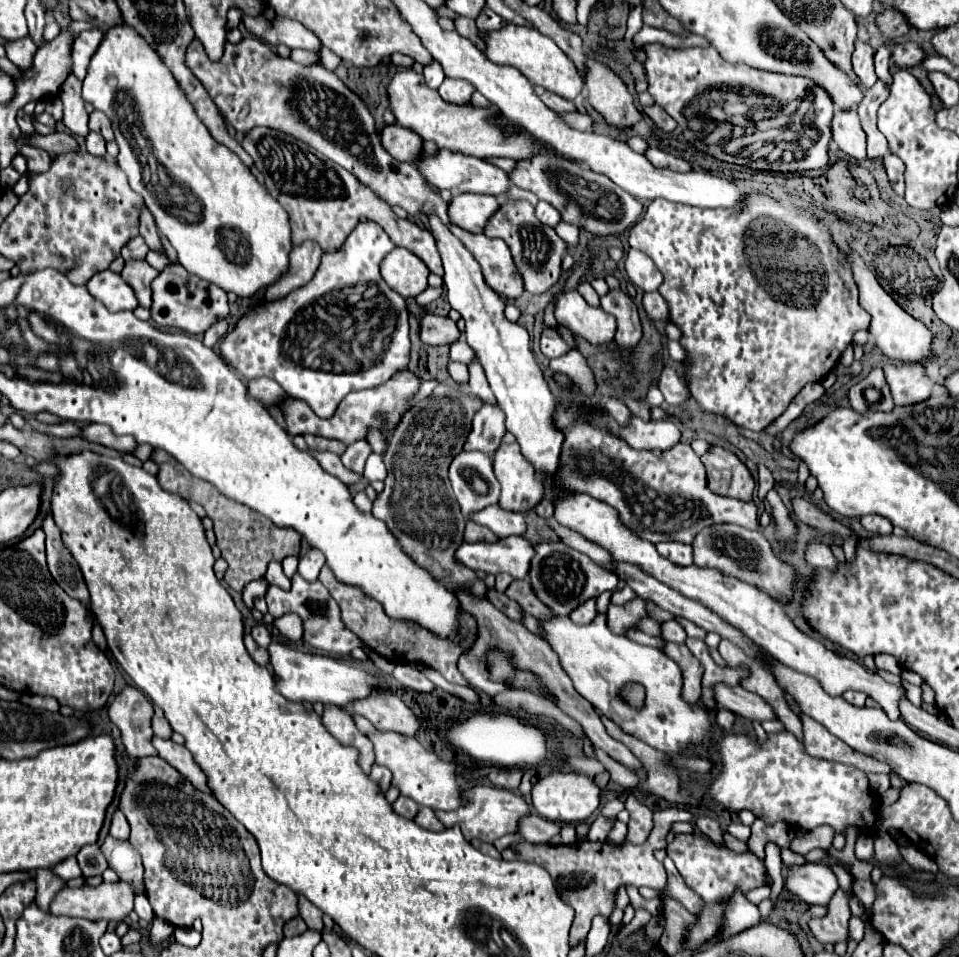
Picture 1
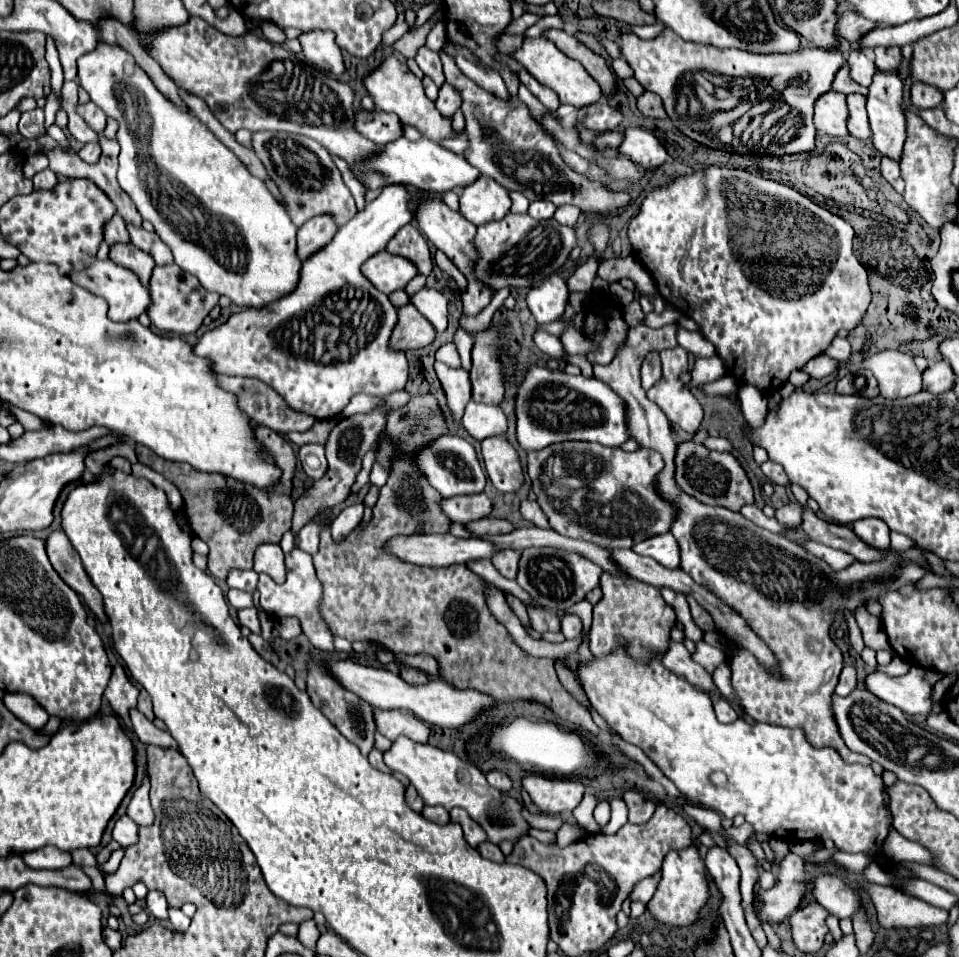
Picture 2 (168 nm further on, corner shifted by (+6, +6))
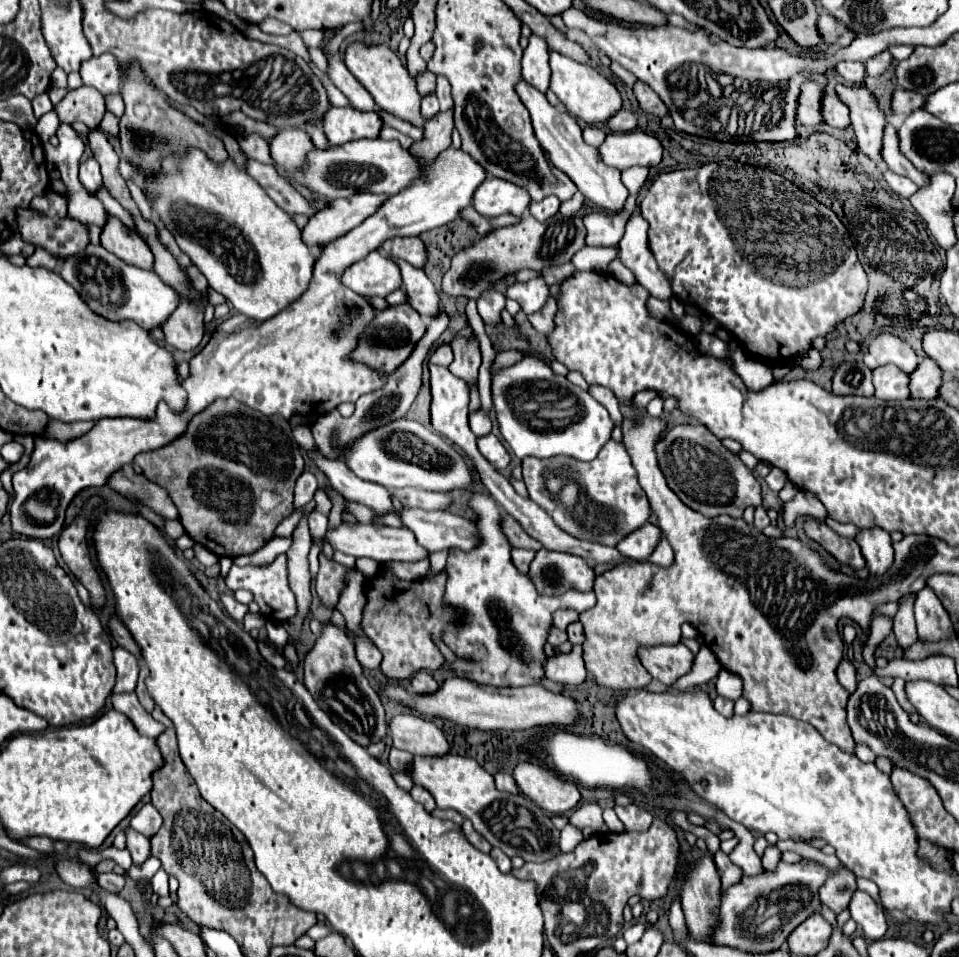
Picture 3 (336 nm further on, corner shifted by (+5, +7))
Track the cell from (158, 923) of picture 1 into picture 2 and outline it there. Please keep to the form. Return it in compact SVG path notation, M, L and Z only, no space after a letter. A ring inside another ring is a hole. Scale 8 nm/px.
M150 891L146 897L146 911L156 917L158 921L166 921L168 919L168 905L166 899L160 891Z

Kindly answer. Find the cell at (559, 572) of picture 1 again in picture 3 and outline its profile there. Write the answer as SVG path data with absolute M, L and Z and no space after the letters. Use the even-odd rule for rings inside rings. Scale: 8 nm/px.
M539 550L529 570L529 578L537 584L539 592L561 594L571 588L579 592L593 590L595 574L593 568L581 560L579 556L553 552L553 550Z

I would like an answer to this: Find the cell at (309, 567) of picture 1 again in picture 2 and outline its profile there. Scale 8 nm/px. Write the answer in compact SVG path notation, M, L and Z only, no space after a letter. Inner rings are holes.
M314 523L304 525L304 527L300 529L300 533L298 533L298 547L300 547L302 551L314 555L314 553L318 551L318 543L320 543L318 533L320 533L320 527L318 527L318 525L314 525Z

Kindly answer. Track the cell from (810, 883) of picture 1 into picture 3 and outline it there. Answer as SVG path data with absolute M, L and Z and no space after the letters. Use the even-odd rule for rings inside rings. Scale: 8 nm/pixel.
M857 890L851 898L849 910L851 910L851 918L863 928L865 938L879 940L879 938L885 936L885 932L887 932L885 912L871 896Z

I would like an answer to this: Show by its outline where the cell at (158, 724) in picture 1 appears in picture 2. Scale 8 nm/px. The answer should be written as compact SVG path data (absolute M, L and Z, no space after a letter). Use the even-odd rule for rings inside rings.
M144 689L140 691L140 697L138 697L138 711L140 711L140 713L144 713L144 715L146 715L146 719L154 721L154 713L152 713L152 701L150 701L150 697L148 697L148 693L146 693Z

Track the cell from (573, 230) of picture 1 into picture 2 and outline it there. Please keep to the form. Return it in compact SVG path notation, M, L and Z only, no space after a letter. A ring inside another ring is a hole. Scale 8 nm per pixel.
M562 205L554 213L554 219L560 225L566 225L566 227L574 227L576 221L578 221L578 217L580 217L580 209L576 209L574 205Z

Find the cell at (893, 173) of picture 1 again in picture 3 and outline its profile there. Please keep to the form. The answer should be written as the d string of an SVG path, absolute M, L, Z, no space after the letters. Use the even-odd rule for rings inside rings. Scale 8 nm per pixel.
M887 170L883 176L885 176L885 182L889 184L889 188L891 188L895 194L903 196L903 198L909 198L911 194L917 192L917 186L915 186L909 178L905 178L905 176L897 176L895 172L889 172L889 170Z

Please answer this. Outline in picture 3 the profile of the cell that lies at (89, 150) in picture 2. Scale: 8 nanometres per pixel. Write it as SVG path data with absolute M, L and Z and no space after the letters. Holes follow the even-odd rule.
M89 158L87 162L81 164L79 168L79 182L83 184L83 188L89 192L89 194L97 194L101 190L101 172L99 172L99 164L97 160Z

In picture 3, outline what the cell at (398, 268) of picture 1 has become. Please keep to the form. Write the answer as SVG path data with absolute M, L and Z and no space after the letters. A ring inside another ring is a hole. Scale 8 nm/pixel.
M373 250L363 260L345 268L345 272L341 274L341 282L359 296L367 298L385 298L403 284L399 266L389 256L381 254L381 250Z

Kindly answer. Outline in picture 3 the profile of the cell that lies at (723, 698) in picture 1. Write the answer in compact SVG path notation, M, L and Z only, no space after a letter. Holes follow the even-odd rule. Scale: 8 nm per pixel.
M683 642L675 646L639 646L637 656L645 670L667 686L685 676L693 666L693 654Z

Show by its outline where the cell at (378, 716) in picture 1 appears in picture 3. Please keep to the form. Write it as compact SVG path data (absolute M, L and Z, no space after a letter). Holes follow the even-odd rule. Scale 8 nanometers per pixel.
M399 714L391 720L393 746L415 756L445 756L451 752L443 732L417 714Z

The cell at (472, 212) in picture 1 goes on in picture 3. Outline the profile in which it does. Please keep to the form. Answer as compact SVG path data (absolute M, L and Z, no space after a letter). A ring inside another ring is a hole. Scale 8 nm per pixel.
M489 176L489 180L485 180L485 184L481 184L481 188L477 188L473 196L473 208L487 218L501 214L513 214L521 218L529 204L531 196L529 192L525 192L525 188L493 176Z

